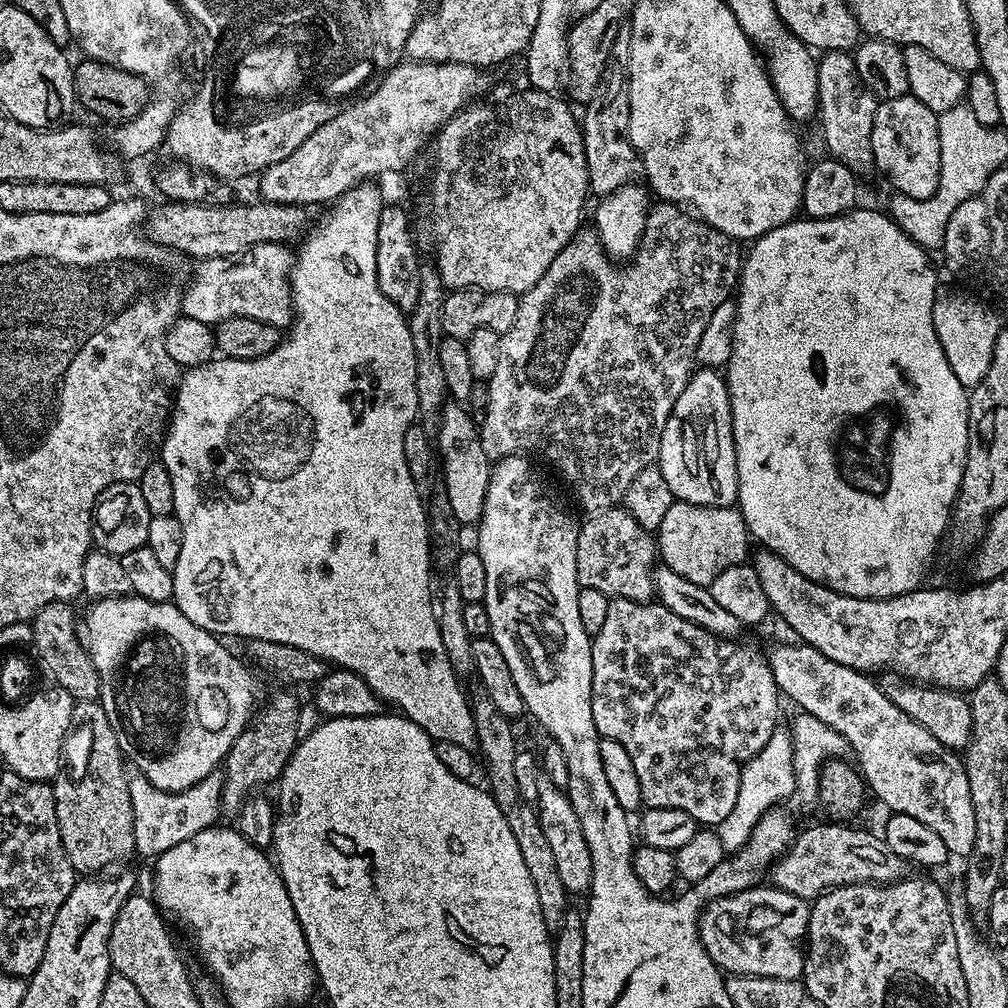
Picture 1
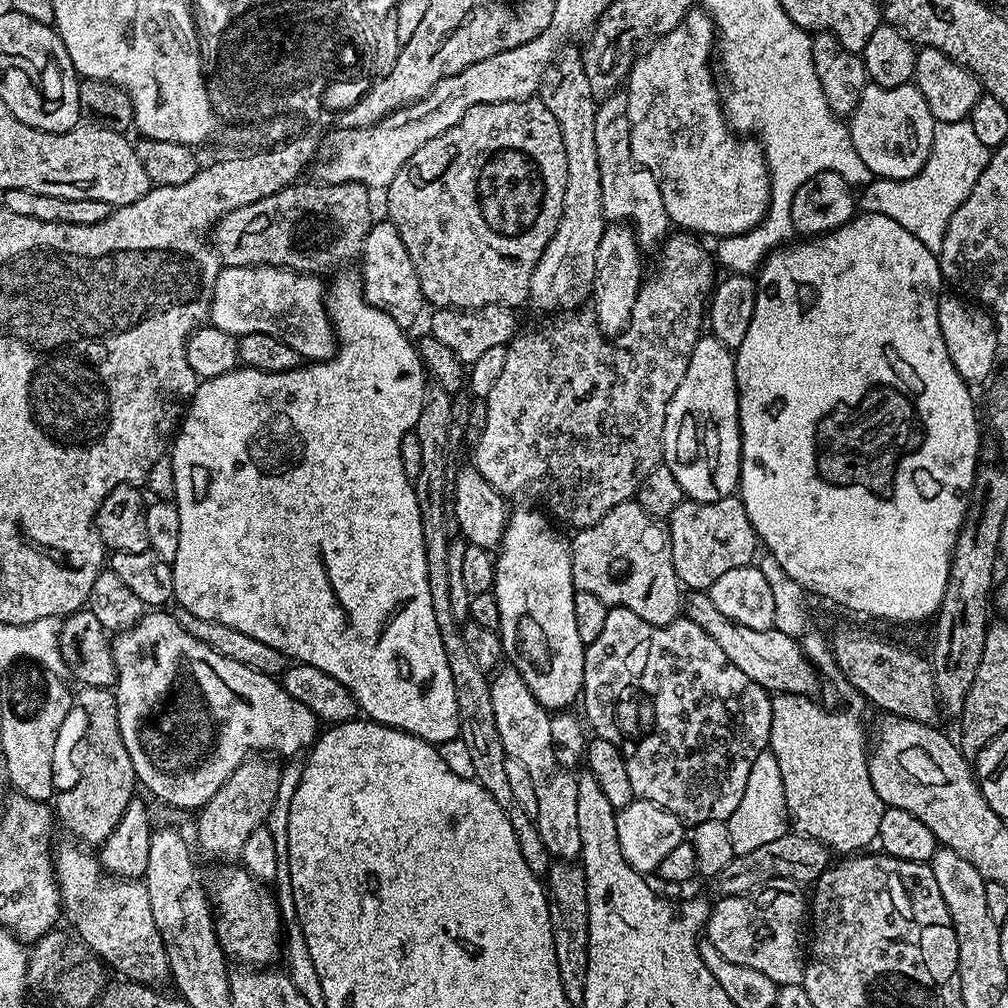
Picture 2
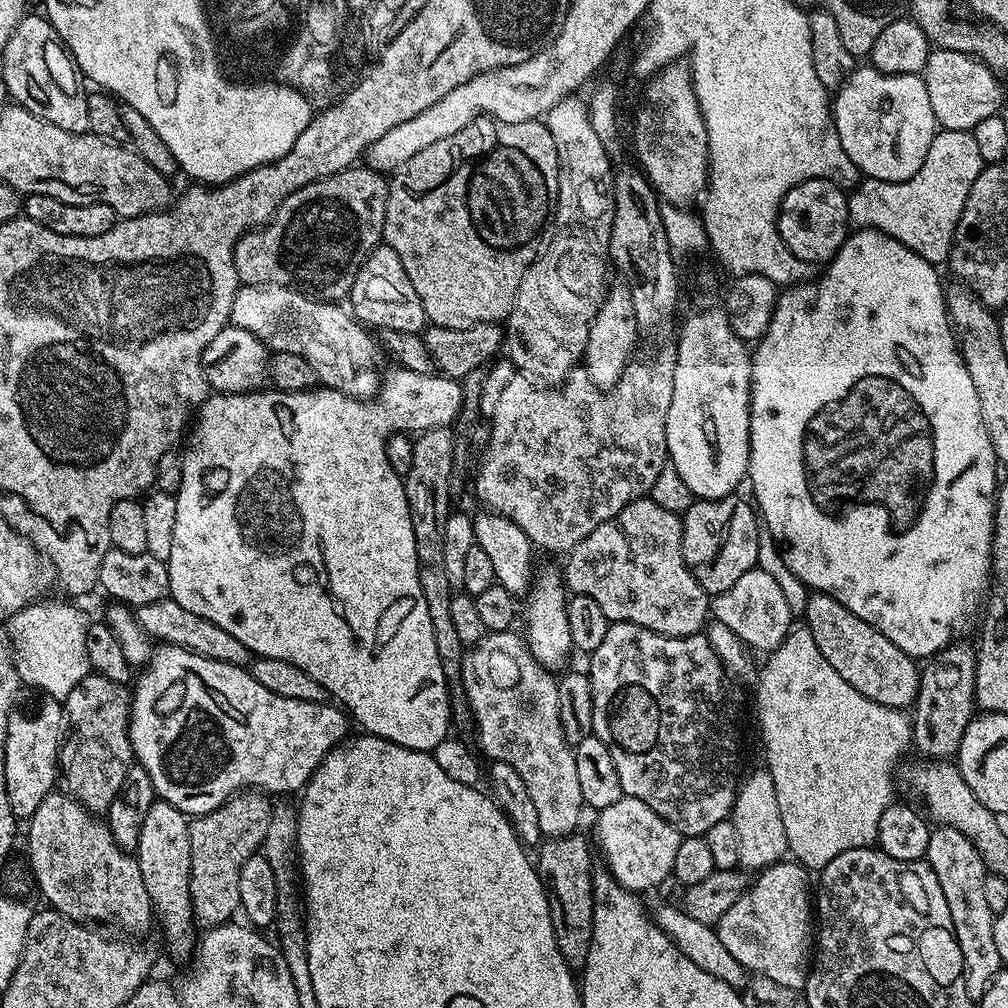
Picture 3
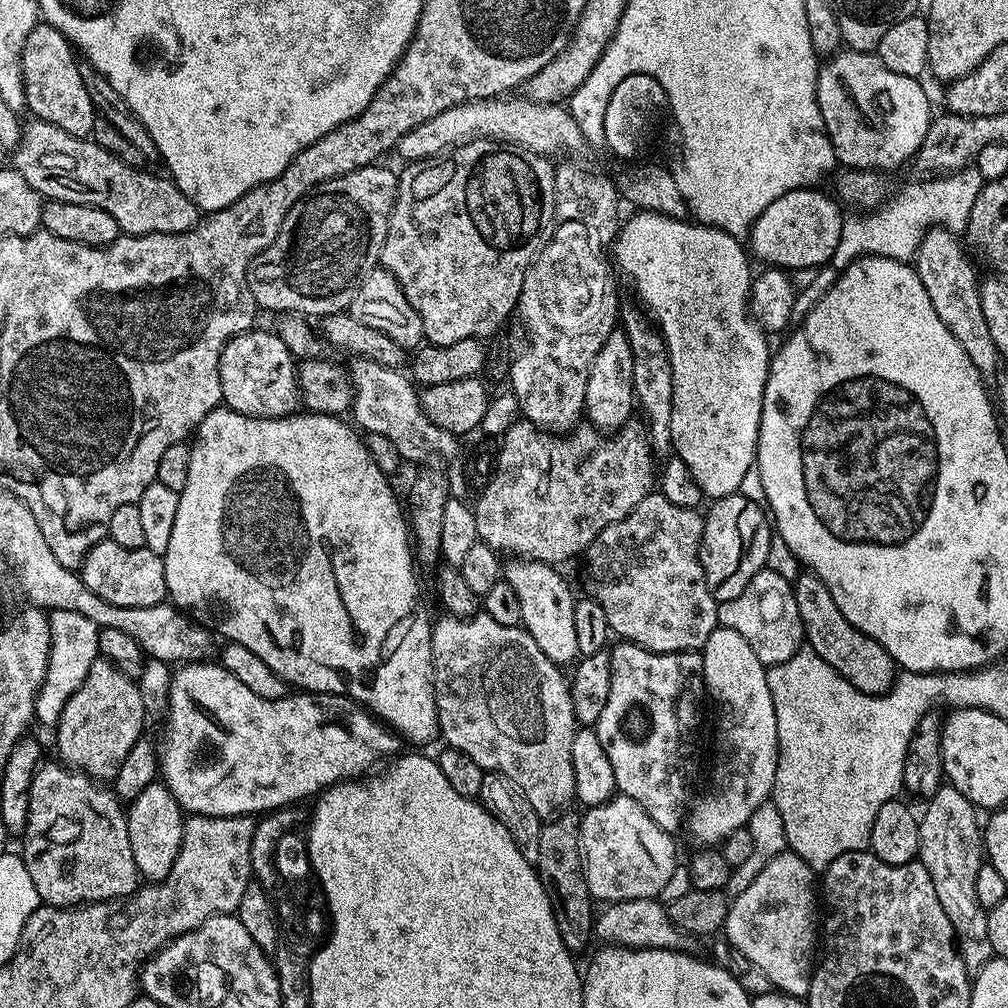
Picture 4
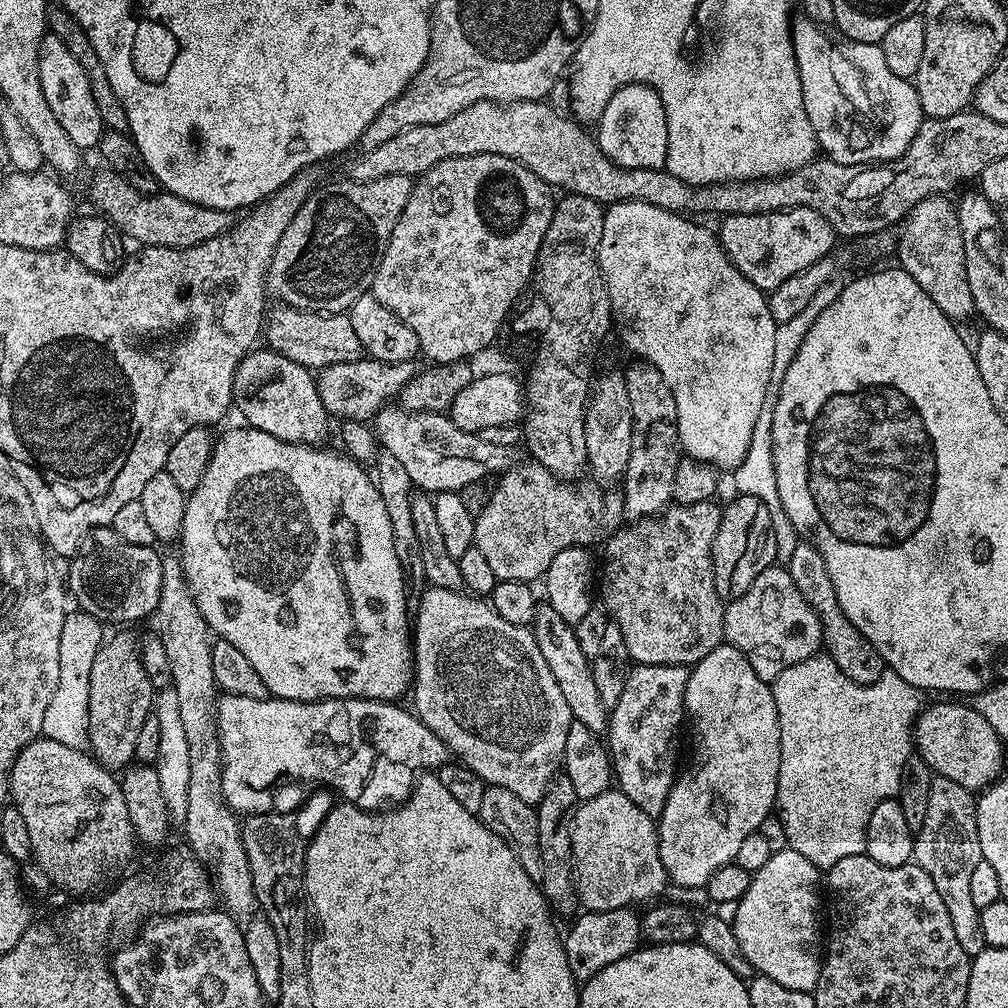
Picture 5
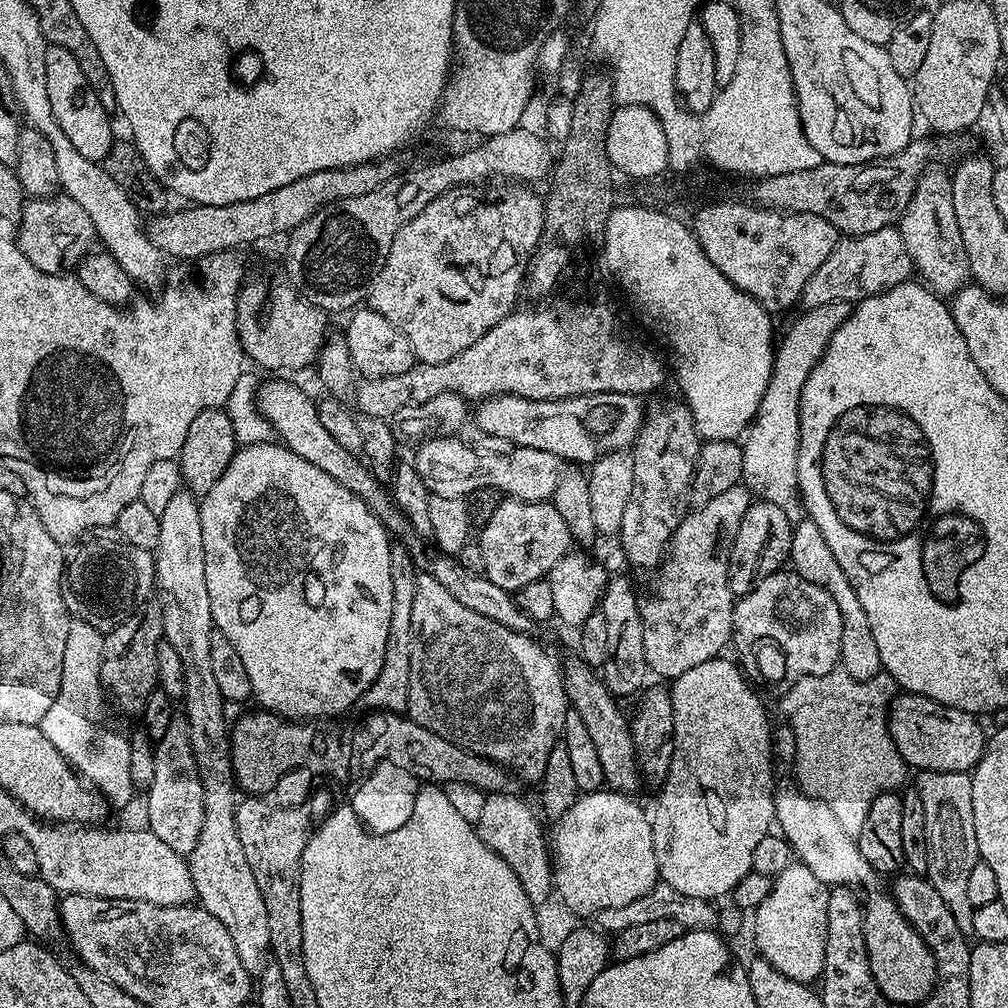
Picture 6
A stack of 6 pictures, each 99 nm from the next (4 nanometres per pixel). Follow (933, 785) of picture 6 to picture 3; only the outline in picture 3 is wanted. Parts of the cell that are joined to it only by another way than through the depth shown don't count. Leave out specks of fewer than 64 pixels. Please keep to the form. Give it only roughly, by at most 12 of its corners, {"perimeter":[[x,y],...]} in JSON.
{"perimeter":[[932,828],[934,870],[978,1002],[1002,970],[974,842]]}

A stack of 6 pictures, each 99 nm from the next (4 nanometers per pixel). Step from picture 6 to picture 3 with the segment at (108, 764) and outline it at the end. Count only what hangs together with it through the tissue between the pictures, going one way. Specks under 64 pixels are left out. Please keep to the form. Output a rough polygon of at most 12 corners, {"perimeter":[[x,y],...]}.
{"perimeter":[[56,600],[6,622],[16,673],[63,702],[90,675],[90,617]]}

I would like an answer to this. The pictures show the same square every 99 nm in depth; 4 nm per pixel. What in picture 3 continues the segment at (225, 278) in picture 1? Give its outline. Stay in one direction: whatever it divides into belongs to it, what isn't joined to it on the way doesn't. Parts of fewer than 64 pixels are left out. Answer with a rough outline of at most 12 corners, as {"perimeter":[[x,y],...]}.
{"perimeter":[[243,285],[231,325],[347,396],[380,390],[377,341],[341,303]]}

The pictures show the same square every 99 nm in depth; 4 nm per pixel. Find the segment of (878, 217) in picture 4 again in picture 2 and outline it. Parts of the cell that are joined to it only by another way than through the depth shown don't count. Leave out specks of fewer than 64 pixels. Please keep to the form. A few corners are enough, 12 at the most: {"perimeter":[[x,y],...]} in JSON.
{"perimeter":[[968,120],[937,122],[919,174],[873,178],[866,212],[939,254],[954,210],[986,170]]}

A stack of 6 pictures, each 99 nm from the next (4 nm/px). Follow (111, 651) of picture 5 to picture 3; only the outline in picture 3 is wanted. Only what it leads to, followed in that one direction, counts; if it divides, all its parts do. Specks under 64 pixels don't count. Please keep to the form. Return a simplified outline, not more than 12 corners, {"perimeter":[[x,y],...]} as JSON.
{"perimeter":[[90,674],[62,702],[67,791],[107,813],[134,763],[132,697]]}

